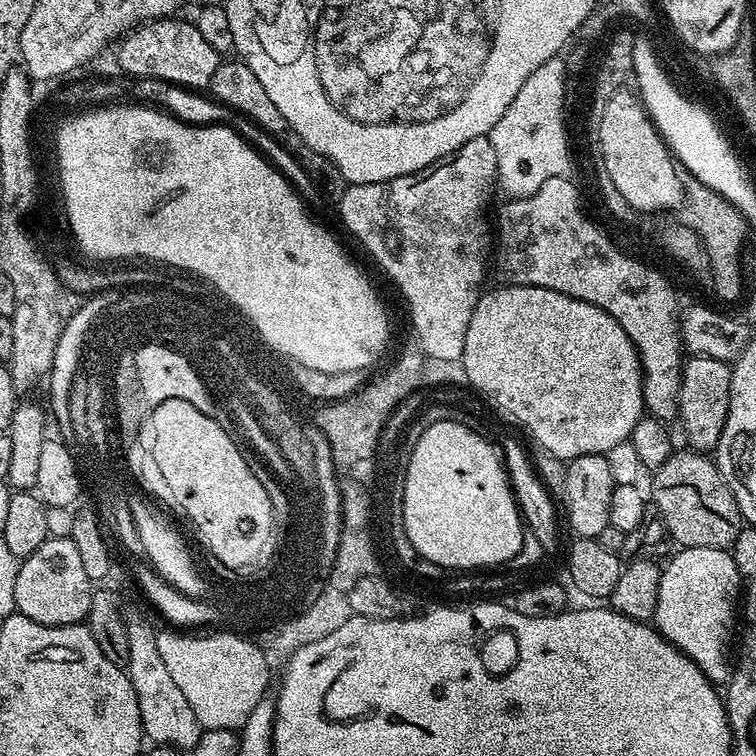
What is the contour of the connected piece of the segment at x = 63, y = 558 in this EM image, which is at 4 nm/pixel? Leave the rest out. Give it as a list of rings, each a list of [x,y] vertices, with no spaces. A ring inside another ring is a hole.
[[[50,538],[34,554],[19,561],[14,582],[15,611],[46,626],[79,624],[88,615],[93,591],[94,581],[86,576],[75,542],[70,538]]]

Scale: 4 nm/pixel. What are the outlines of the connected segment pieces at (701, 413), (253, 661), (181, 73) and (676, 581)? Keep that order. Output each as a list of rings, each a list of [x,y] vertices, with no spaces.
[[[709,356],[689,357],[681,367],[678,420],[682,422],[687,444],[702,454],[713,451],[725,426],[729,406],[731,365]]]
[[[220,630],[217,636],[183,636],[183,631],[157,631],[158,651],[166,661],[166,670],[174,677],[174,682],[190,702],[194,710],[194,718],[198,718],[201,729],[204,730],[239,730],[244,727],[246,718],[250,718],[250,710],[265,699],[268,688],[268,668],[270,661],[264,657],[263,650],[256,642],[240,634],[228,630]]]
[[[165,18],[162,20],[150,20],[127,33],[119,41],[120,49],[116,52],[116,60],[120,63],[121,73],[127,74],[129,77],[149,76],[150,78],[162,78],[169,80],[175,84],[182,85],[183,88],[191,88],[193,90],[207,89],[210,78],[214,78],[214,70],[218,70],[218,66],[222,63],[221,53],[214,50],[214,46],[210,46],[210,42],[206,42],[206,38],[202,38],[202,34],[198,34],[195,23],[191,19],[176,20],[178,18]]]
[[[685,548],[677,551],[677,556],[667,565],[663,565],[660,574],[660,585],[658,586],[658,606],[656,607],[656,615],[654,617],[654,627],[660,635],[665,636],[673,646],[680,652],[685,652],[695,664],[700,667],[702,674],[706,674],[706,678],[711,680],[713,684],[720,686],[729,679],[730,676],[730,660],[728,664],[728,647],[732,644],[732,627],[738,624],[738,605],[742,600],[742,581],[738,574],[738,566],[734,562],[731,551],[723,548]]]

